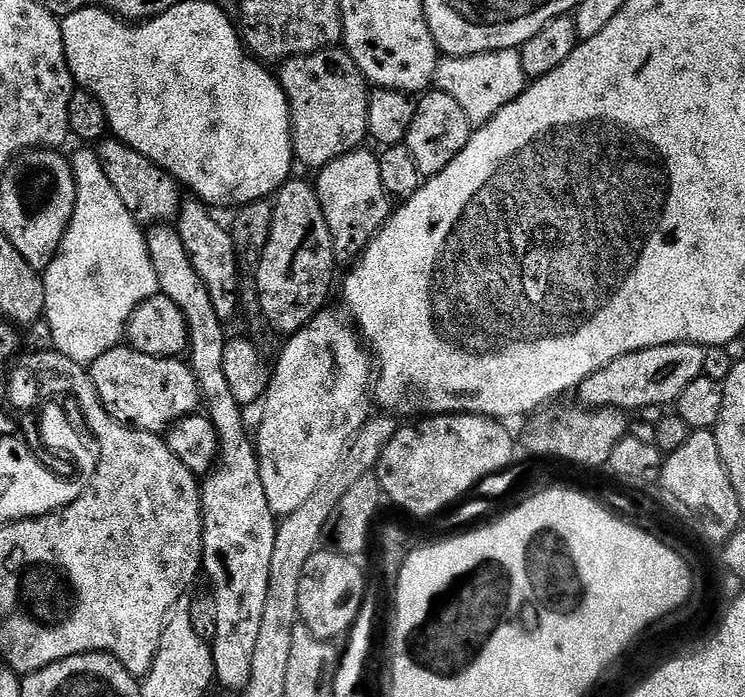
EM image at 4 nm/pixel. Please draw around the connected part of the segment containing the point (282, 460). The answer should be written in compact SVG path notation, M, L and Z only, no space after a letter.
M325 310L300 331L287 337L288 345L276 368L274 364L268 391L262 397L264 421L257 432L255 429L254 443L256 456L260 460L262 486L266 486L266 502L270 502L270 510L278 518L294 514L298 506L311 498L320 483L340 465L352 440L370 419L368 400L370 404L374 364L357 333L349 328L331 310Z

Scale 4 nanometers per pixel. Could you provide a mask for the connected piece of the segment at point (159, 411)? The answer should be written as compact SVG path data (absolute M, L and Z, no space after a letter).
M117 346L111 348L106 354L102 354L102 358L98 358L90 366L90 379L106 411L121 424L138 428L141 432L163 433L177 420L183 420L184 417L193 415L199 409L196 407L201 407L202 404L196 376L183 359L142 354L131 346Z

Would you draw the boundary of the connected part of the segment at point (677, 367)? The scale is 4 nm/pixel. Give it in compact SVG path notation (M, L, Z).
M663 344L618 357L606 369L607 375L612 375L615 407L621 410L652 408L684 396L691 383L704 376L704 353L705 349L698 344Z

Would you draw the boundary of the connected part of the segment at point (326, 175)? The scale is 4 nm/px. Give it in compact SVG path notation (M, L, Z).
M364 151L348 152L325 164L319 169L317 176L320 177L314 180L324 217L330 226L332 246L340 254L359 253L388 223L388 217L394 208L394 204L388 201L390 193L382 182L381 157Z

